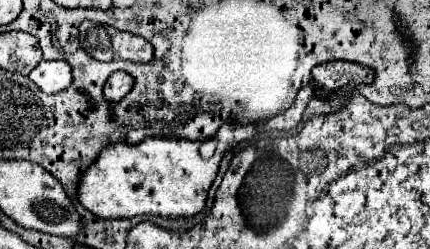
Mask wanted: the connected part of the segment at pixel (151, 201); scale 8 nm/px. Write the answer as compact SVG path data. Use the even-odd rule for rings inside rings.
M232 123L222 125L216 133L218 143L210 159L202 159L202 155L198 153L200 141L174 139L174 137L148 137L140 145L114 143L108 149L102 149L98 159L82 175L82 181L78 187L78 199L88 211L104 219L122 219L122 217L134 217L134 215L160 215L164 219L190 219L204 211L206 195L218 173L218 165L230 147L246 139L244 129L246 129L244 125L238 125L236 129Z

